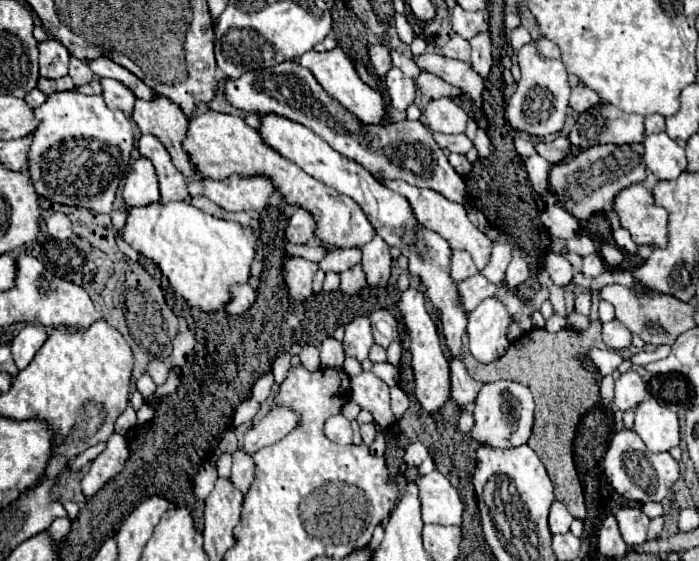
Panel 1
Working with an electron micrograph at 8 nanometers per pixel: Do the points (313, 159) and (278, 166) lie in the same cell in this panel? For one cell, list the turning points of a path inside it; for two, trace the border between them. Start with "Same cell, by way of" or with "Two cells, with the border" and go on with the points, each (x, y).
Two cells, with the border (265, 142), (271, 149), (275, 149), (285, 159), (295, 163), (305, 173), (322, 181), (325, 185)

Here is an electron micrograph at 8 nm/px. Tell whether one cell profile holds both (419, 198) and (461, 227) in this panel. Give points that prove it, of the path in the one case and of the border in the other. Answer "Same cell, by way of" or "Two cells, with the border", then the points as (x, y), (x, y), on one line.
Same cell, by way of (439, 223)

